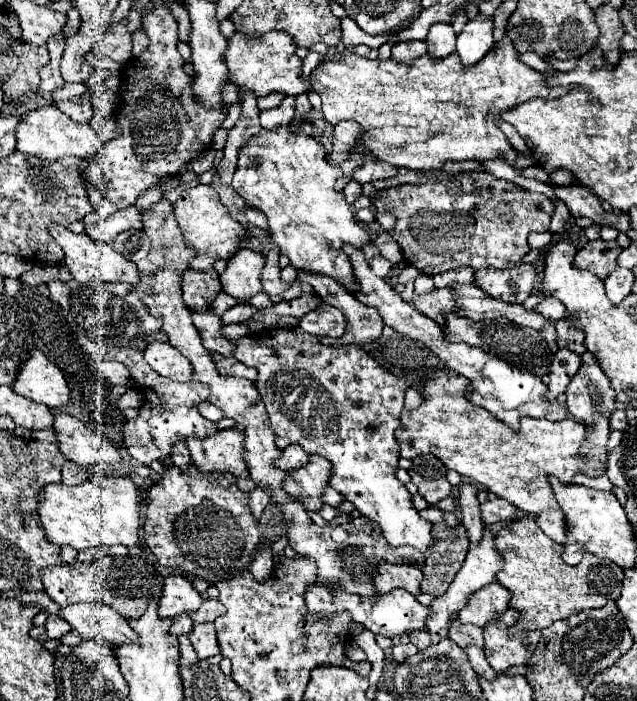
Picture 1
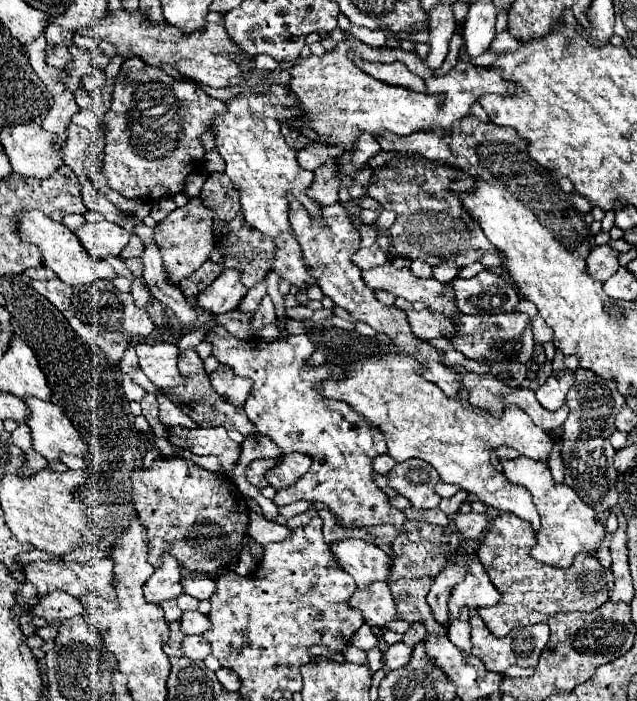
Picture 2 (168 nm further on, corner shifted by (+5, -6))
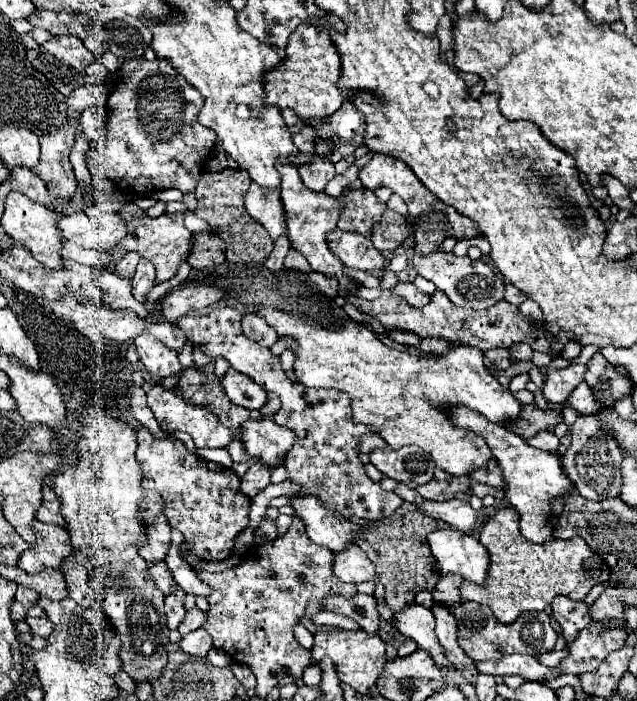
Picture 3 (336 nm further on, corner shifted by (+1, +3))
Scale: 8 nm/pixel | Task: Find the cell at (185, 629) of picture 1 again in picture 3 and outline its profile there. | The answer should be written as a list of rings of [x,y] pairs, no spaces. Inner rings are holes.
[[[166,564],[150,566],[148,572],[150,572],[150,576],[154,578],[154,582],[158,584],[158,588],[160,588],[164,594],[172,594],[172,592],[174,592],[174,580],[172,580],[172,574],[170,574],[170,570],[166,568]]]

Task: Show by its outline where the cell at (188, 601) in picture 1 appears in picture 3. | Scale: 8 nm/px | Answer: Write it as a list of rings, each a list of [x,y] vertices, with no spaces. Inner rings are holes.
[[[162,516],[156,518],[154,528],[148,528],[148,542],[144,548],[140,548],[140,556],[148,564],[164,562],[168,548],[170,548],[170,524],[168,520],[162,520]]]

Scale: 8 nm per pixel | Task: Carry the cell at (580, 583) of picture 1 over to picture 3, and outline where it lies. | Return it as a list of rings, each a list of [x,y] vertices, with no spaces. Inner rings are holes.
[[[508,506],[490,518],[480,530],[480,542],[490,554],[490,568],[484,586],[463,580],[460,592],[463,600],[472,600],[490,606],[494,616],[502,624],[510,624],[524,610],[544,610],[554,596],[566,596],[570,600],[584,600],[592,586],[610,578],[610,566],[588,548],[582,538],[554,540],[538,546],[530,544],[518,530],[520,516]]]

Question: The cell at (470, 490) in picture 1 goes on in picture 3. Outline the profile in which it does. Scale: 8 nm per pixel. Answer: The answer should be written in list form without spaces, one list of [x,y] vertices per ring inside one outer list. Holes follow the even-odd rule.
[[[434,602],[430,610],[432,610],[432,614],[436,616],[436,636],[438,636],[440,644],[442,644],[442,648],[444,648],[446,654],[450,656],[452,664],[458,664],[458,668],[462,668],[460,674],[462,674],[470,684],[476,684],[478,670],[476,670],[474,662],[462,652],[462,648],[460,648],[460,644],[458,644],[458,638],[456,638],[456,634],[458,634],[458,624],[456,624],[454,614],[452,614],[448,608],[444,608],[442,604],[438,604],[438,602]]]

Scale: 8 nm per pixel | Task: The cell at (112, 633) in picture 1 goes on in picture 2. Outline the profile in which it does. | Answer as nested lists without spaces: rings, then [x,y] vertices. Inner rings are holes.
[[[64,591],[46,593],[46,595],[38,597],[36,605],[26,605],[26,607],[28,607],[28,611],[32,615],[38,615],[38,617],[46,619],[48,623],[62,621],[62,619],[68,619],[68,617],[84,613],[82,603],[76,597],[72,597],[72,595],[64,593]]]

